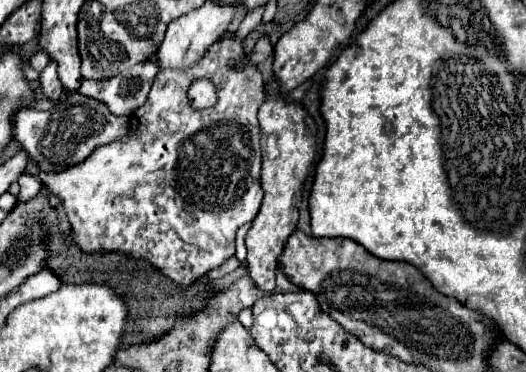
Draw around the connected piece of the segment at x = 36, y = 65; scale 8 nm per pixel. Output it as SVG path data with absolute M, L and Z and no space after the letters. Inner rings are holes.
M39 50L29 58L30 66L38 72L43 71L49 61L50 58L42 50Z

